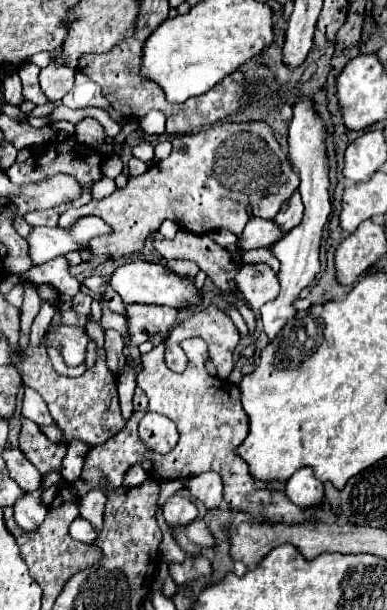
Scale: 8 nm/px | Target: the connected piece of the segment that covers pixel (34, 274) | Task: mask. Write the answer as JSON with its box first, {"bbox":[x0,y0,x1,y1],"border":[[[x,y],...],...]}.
{"bbox":[21,255,80,297],"border":[[[60,255],[41,266],[34,266],[27,273],[21,274],[21,281],[32,281],[34,284],[52,284],[56,286],[60,295],[74,297],[79,289],[80,283],[70,276],[68,261],[64,255]]]}

